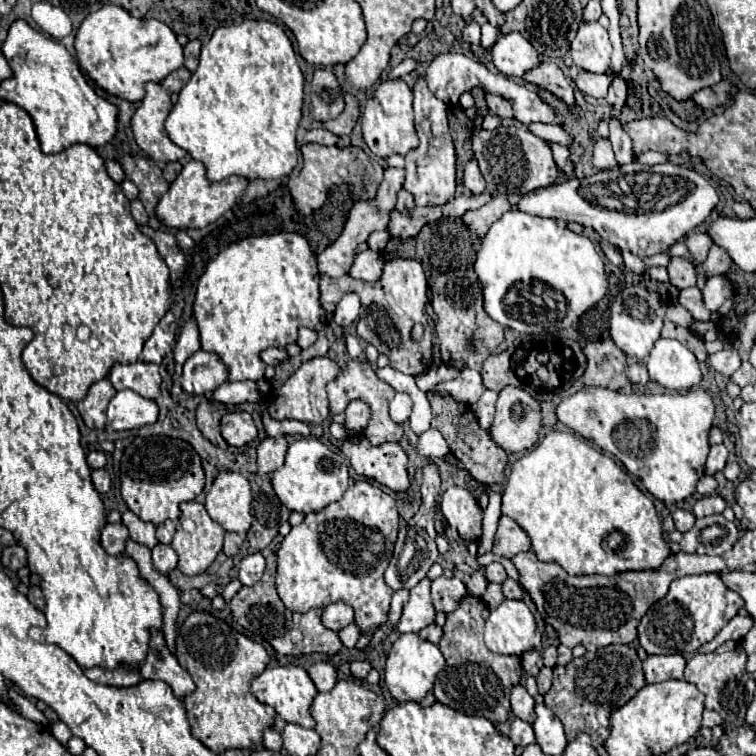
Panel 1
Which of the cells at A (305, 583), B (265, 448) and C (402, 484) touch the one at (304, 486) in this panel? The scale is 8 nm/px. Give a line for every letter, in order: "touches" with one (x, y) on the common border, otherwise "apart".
A: touches (332, 502)
B: touches (284, 459)
C: touches (345, 458)

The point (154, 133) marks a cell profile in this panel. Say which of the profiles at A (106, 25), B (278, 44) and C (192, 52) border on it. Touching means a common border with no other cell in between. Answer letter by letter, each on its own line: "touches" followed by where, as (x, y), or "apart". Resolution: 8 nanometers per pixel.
A: touches (145, 89)
B: touches (170, 137)
C: apart

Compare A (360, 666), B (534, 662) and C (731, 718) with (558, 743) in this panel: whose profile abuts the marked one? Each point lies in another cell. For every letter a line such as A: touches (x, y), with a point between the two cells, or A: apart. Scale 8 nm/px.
A: apart
B: apart
C: apart

